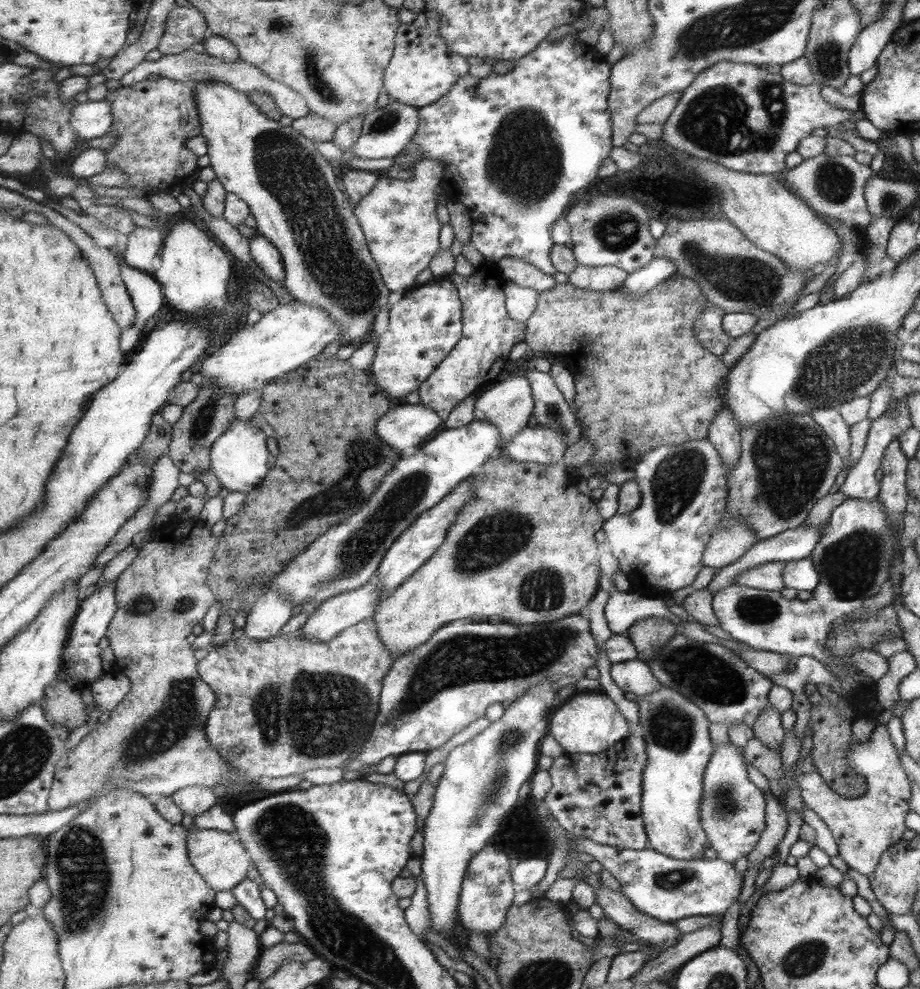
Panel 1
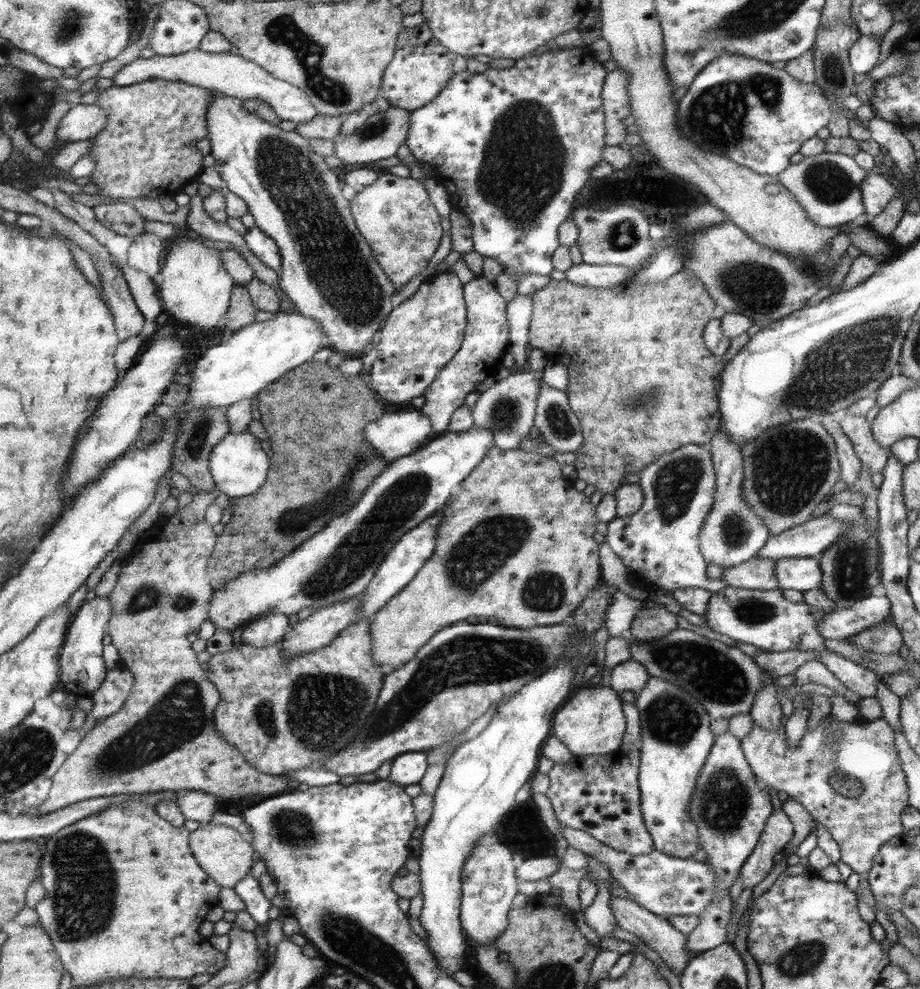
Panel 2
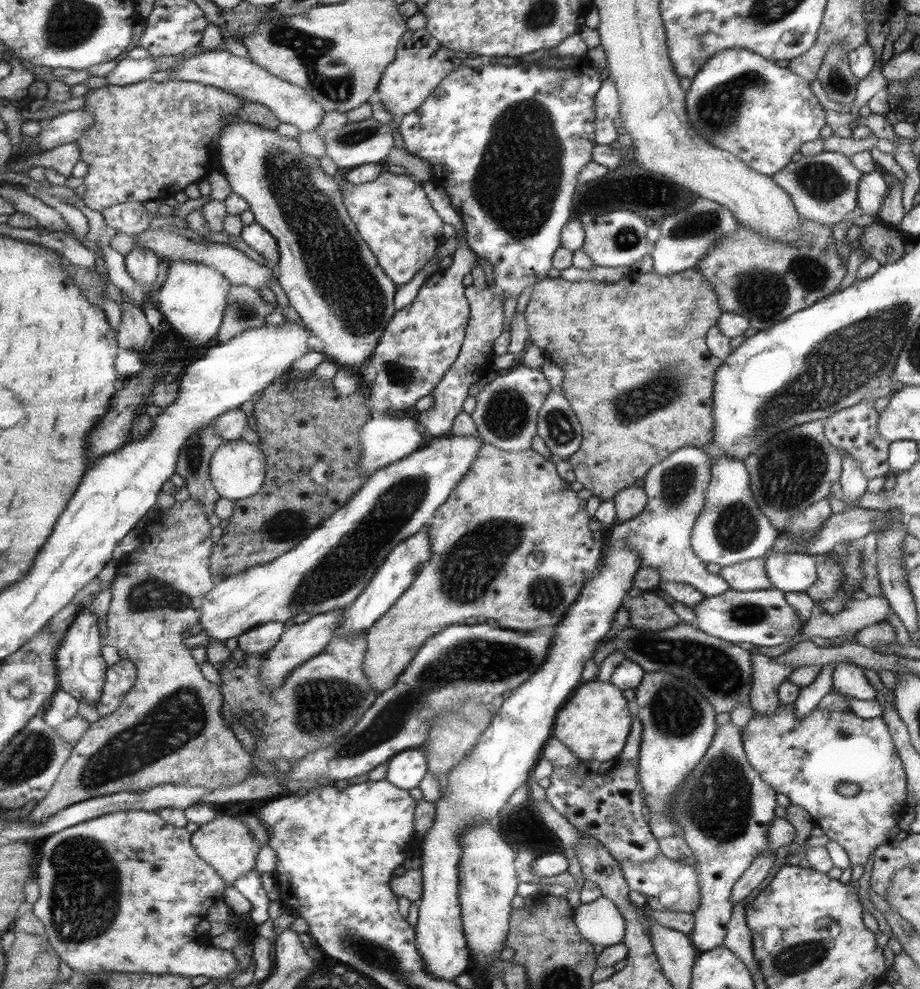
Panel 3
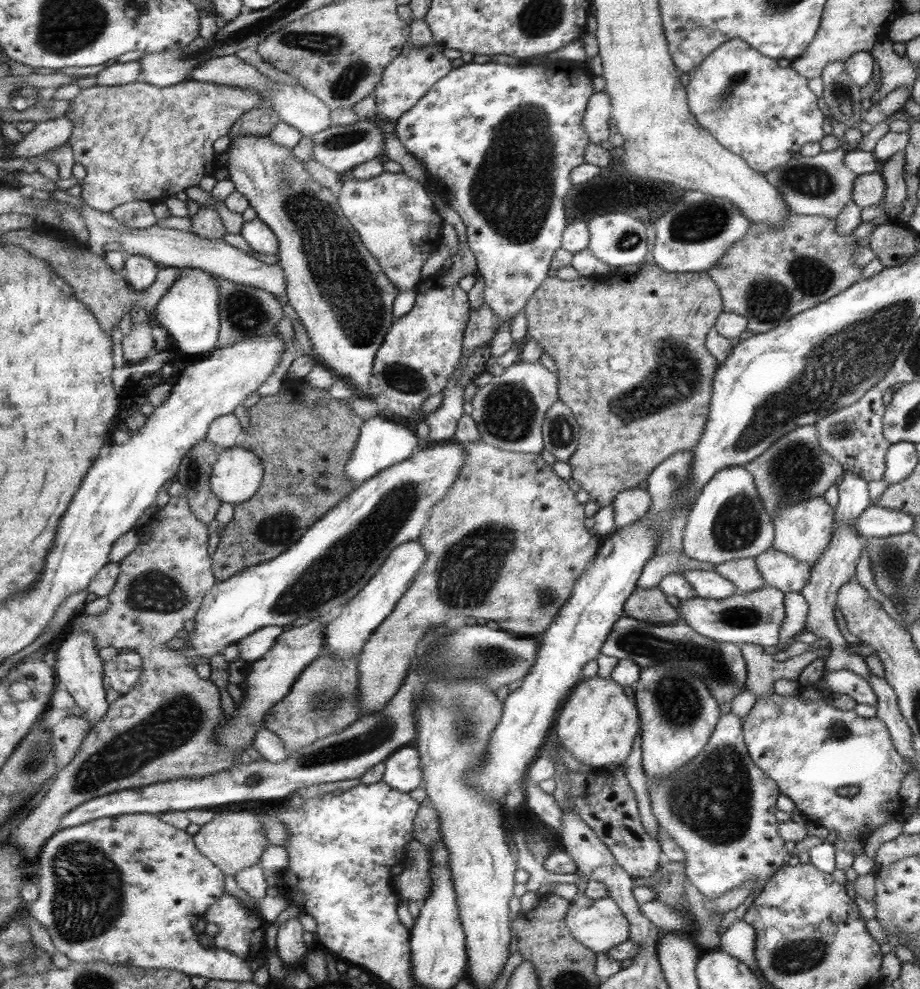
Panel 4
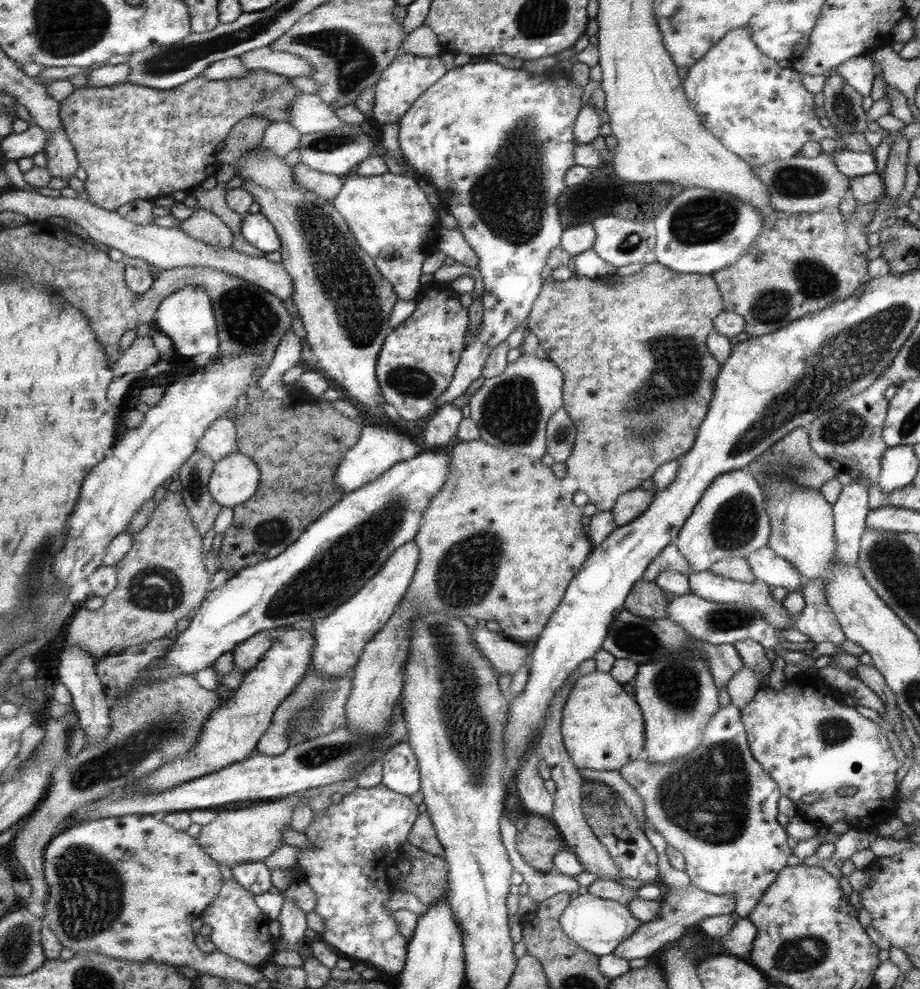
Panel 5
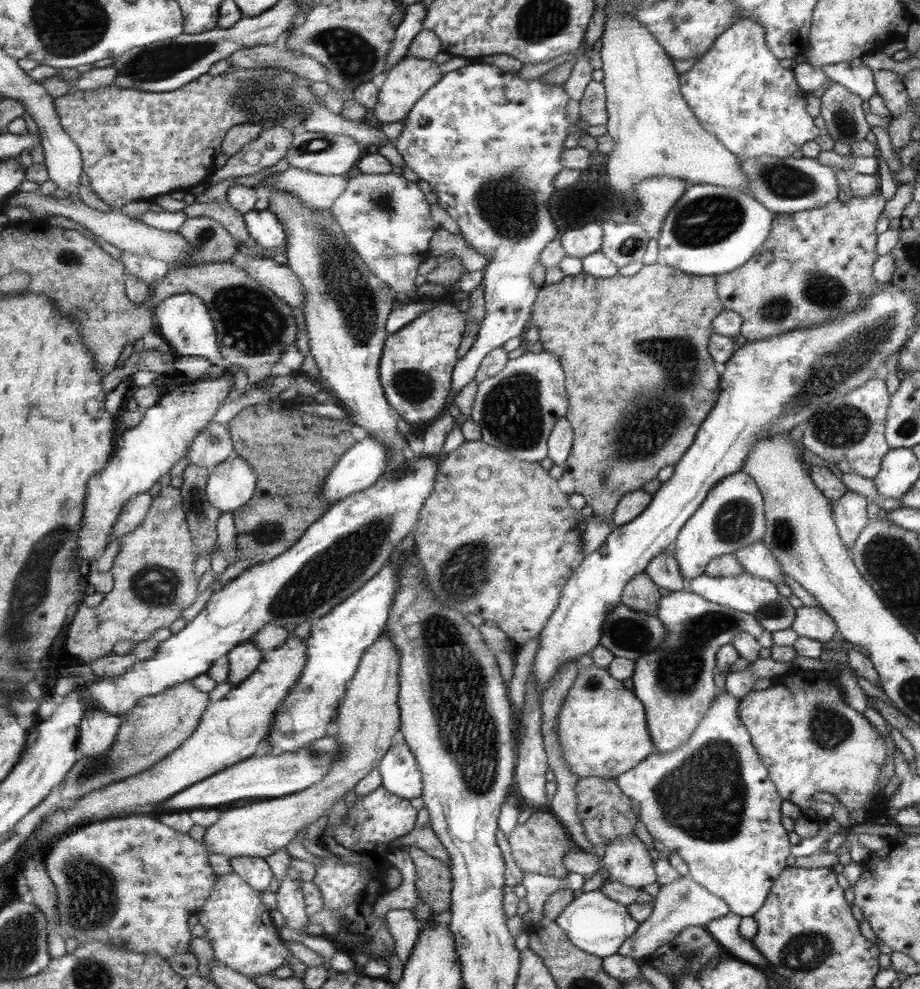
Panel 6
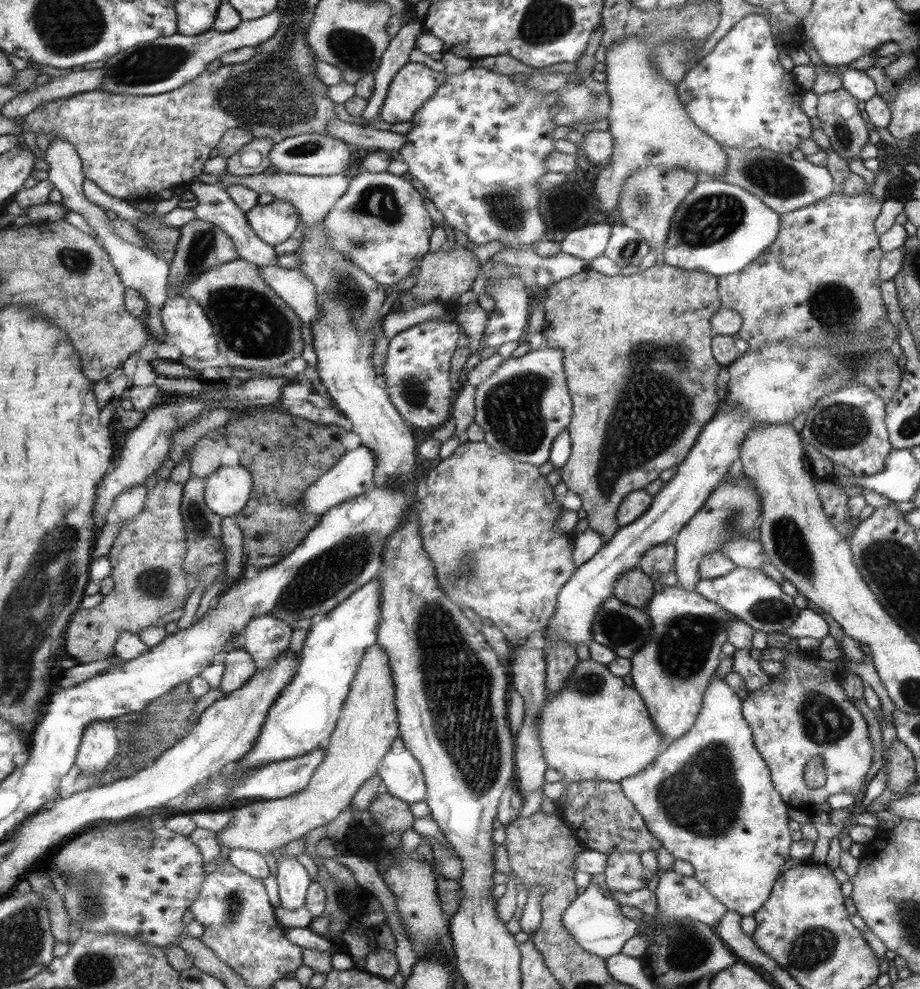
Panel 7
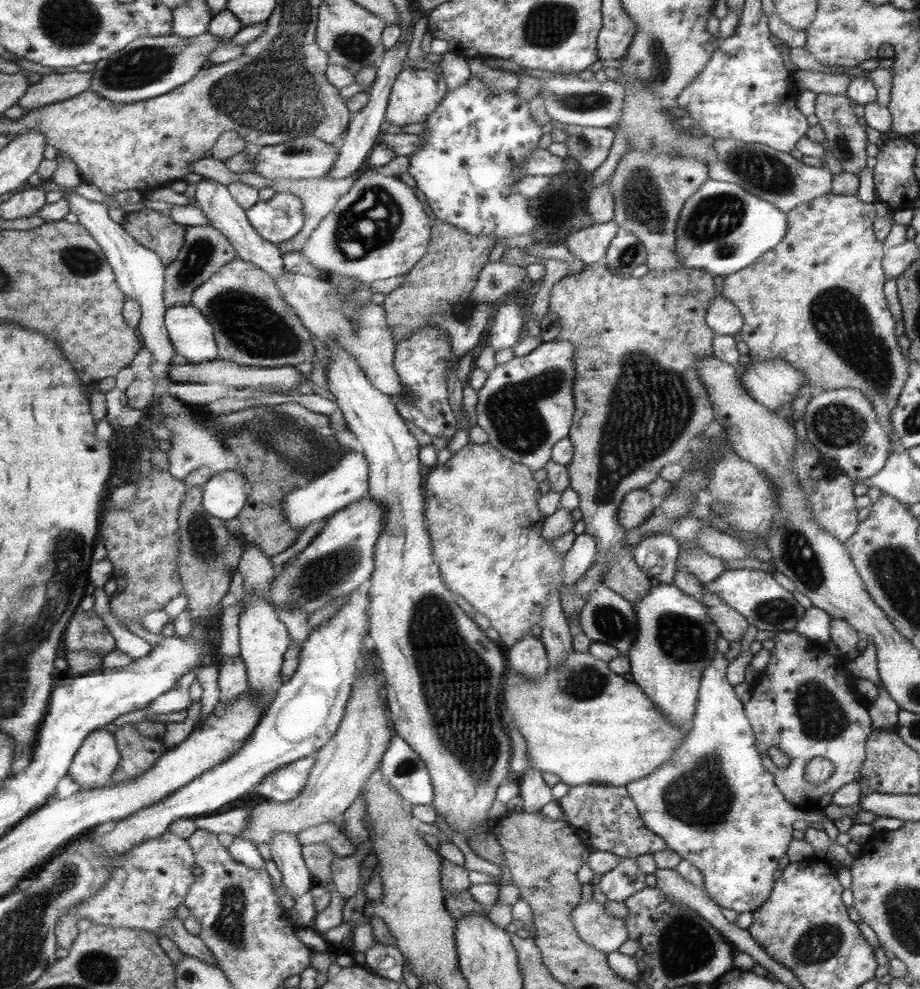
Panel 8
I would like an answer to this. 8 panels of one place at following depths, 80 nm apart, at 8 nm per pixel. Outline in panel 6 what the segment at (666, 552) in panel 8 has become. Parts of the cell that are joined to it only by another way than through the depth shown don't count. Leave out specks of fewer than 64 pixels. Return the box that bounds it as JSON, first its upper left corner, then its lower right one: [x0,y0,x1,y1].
[644,550,685,592]

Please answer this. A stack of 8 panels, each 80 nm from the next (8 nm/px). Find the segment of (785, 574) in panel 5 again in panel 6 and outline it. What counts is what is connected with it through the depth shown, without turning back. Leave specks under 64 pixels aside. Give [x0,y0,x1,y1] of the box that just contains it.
[733,540,784,584]

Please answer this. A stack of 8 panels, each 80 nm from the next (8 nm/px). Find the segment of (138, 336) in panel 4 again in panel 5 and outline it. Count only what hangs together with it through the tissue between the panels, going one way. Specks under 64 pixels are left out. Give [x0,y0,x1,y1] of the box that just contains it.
[113,335,160,375]

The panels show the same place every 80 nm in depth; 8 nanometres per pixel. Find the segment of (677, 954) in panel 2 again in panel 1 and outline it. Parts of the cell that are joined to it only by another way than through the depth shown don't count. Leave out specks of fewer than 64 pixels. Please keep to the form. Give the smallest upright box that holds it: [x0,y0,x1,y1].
[594,882,678,952]

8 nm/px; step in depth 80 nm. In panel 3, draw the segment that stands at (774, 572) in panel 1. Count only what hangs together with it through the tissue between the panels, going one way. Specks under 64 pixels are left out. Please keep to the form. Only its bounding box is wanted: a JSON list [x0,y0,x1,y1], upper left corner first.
[718,557,772,592]

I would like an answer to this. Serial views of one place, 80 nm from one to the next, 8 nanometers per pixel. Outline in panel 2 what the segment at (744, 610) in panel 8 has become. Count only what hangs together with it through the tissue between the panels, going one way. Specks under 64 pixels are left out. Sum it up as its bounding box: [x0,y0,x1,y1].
[603,444,721,592]

